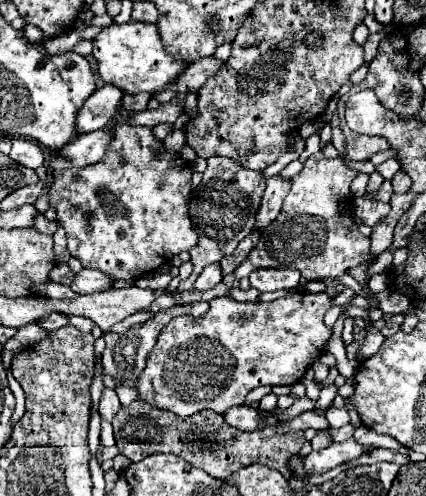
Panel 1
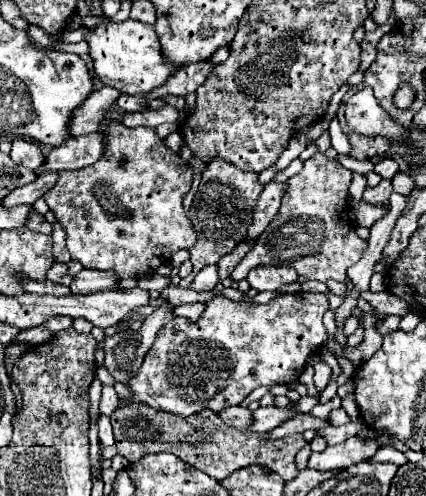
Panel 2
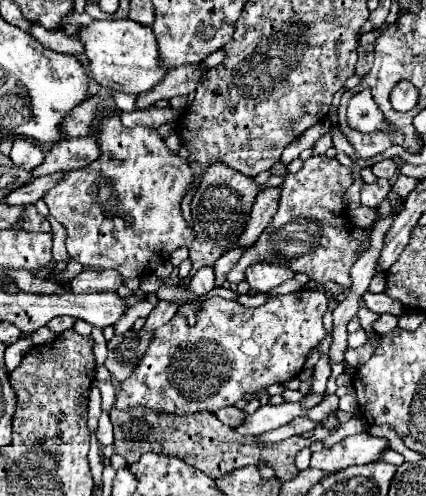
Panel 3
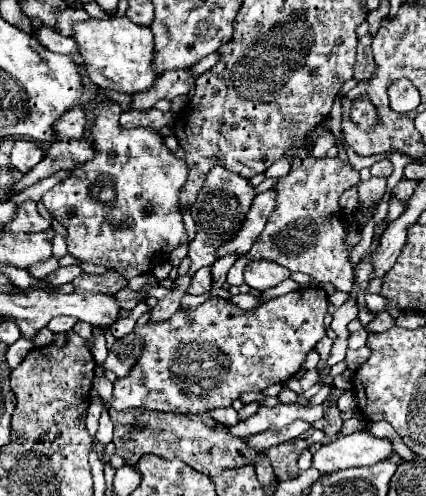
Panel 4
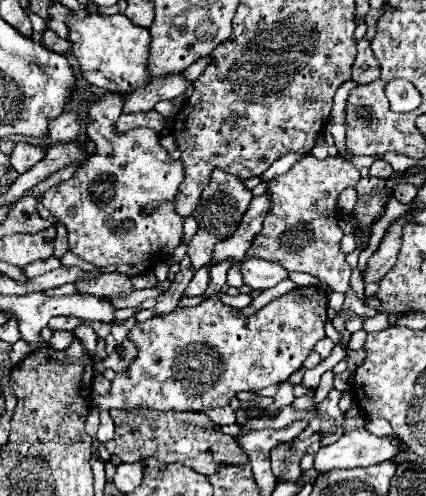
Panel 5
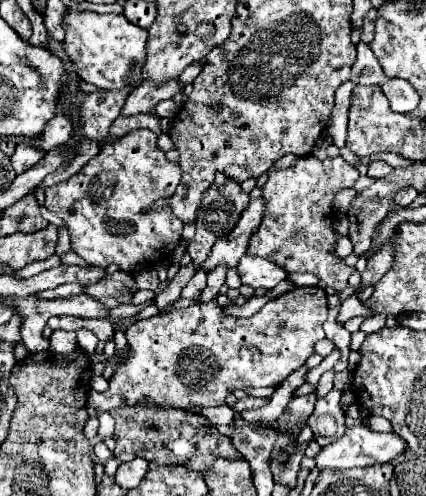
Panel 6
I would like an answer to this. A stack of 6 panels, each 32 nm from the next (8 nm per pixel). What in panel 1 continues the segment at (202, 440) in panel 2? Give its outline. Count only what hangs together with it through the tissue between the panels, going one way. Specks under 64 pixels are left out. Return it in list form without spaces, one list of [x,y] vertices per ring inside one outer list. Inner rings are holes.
[[[136,400],[130,406],[120,408],[112,420],[112,426],[116,448],[132,462],[140,462],[144,456],[150,454],[176,454],[188,464],[216,478],[228,478],[250,464],[266,464],[270,468],[286,472],[286,478],[290,478],[286,460],[290,454],[298,452],[306,440],[304,432],[276,432],[280,424],[254,432],[242,432],[230,426],[222,414],[216,414],[212,410],[202,410],[188,418],[180,418],[172,412],[154,408],[144,400]]]

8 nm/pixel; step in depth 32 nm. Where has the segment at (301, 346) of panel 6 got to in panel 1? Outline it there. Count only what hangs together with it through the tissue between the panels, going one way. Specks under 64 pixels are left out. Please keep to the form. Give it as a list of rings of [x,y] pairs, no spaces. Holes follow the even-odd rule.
[[[296,292],[274,302],[236,302],[228,296],[214,298],[210,300],[210,310],[204,316],[176,316],[164,326],[146,360],[146,368],[140,374],[136,390],[148,404],[186,418],[188,414],[206,408],[224,414],[232,406],[242,406],[246,394],[258,386],[292,386],[300,382],[308,366],[312,366],[314,360],[324,354],[324,348],[332,336],[332,328],[324,324],[324,314],[330,308],[332,298],[324,292]]]

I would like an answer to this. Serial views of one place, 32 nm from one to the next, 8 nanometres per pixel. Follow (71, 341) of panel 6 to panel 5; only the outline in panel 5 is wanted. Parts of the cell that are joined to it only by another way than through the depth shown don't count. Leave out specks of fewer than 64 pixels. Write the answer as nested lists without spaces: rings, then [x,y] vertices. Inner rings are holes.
[[[54,332],[50,344],[52,348],[68,348],[72,342],[72,332]]]

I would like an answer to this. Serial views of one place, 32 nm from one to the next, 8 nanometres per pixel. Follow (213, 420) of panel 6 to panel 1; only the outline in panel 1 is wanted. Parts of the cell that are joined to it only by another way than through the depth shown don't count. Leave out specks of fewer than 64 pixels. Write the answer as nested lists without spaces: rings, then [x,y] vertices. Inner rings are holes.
[[[236,406],[236,408],[230,408],[224,418],[228,418],[228,422],[232,422],[234,426],[238,426],[240,430],[256,430],[264,418],[260,414],[260,410],[252,408],[252,406]]]

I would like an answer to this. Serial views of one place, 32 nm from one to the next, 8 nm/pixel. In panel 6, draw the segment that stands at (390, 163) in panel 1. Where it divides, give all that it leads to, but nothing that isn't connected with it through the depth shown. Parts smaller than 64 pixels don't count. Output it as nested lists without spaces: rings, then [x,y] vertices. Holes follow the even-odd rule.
[[[376,160],[368,166],[368,176],[370,178],[384,178],[384,176],[388,176],[388,172],[392,172],[392,166],[382,162],[382,160]]]

